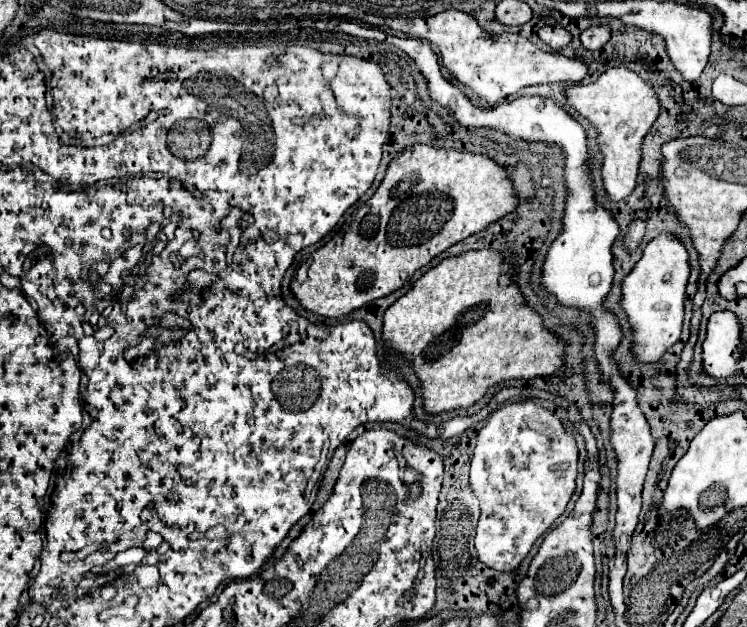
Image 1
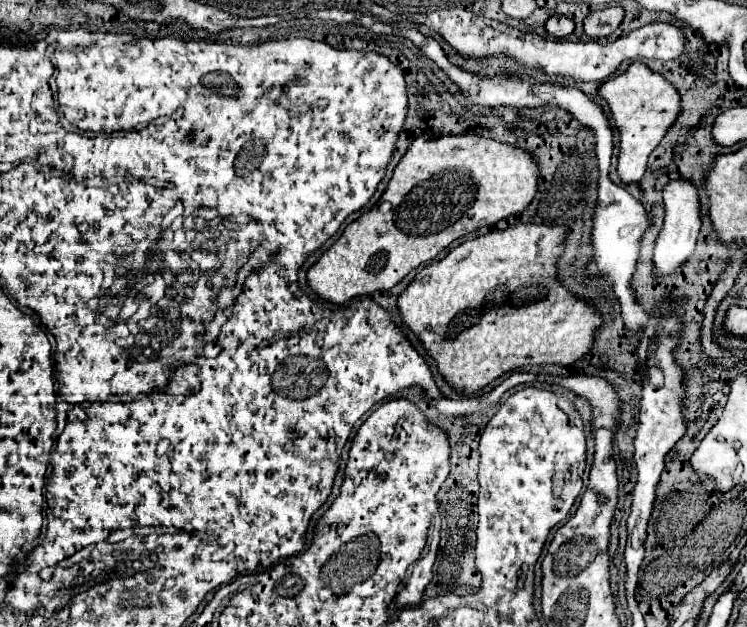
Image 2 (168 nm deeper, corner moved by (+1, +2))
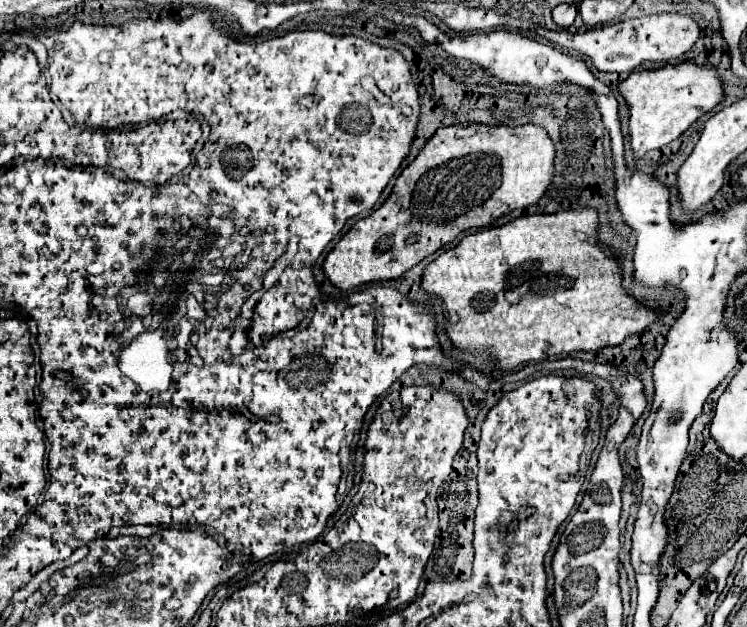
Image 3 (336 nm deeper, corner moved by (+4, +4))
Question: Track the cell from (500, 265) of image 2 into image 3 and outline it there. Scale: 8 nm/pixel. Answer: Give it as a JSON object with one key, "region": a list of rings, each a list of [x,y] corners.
{"region":[[[594,208],[526,214],[512,218],[504,226],[468,234],[456,248],[442,252],[426,266],[422,290],[442,296],[450,340],[462,350],[494,354],[502,370],[578,350],[592,352],[604,346],[618,346],[626,336],[642,332],[660,318],[654,308],[640,304],[622,286],[618,256],[598,240]]]}

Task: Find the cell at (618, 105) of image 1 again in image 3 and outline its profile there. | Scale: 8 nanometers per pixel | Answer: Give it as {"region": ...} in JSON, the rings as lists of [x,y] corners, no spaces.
{"region":[[[686,60],[676,66],[668,64],[662,70],[632,72],[620,84],[620,94],[630,108],[630,138],[634,158],[642,158],[646,152],[674,142],[700,116],[712,112],[714,106],[724,100],[724,78],[714,66]]]}

